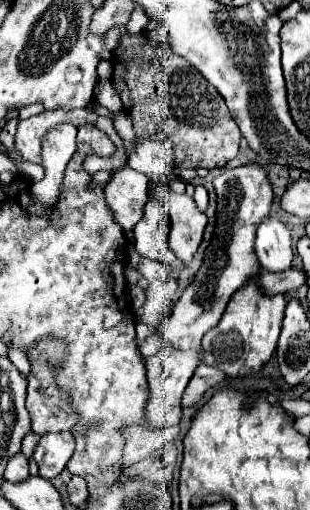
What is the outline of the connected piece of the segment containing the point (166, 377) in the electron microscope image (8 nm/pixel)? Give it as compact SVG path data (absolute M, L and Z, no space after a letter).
M245 165L239 169L223 171L213 179L217 193L217 217L211 241L205 249L203 265L195 273L191 285L181 293L179 301L171 307L169 317L161 325L159 333L171 347L169 355L151 355L145 359L149 403L145 411L145 425L151 429L163 429L179 425L181 421L181 395L191 381L195 369L203 363L201 339L213 329L231 301L231 297L259 273L261 265L255 255L257 227L269 217L273 191L267 171L259 165Z

